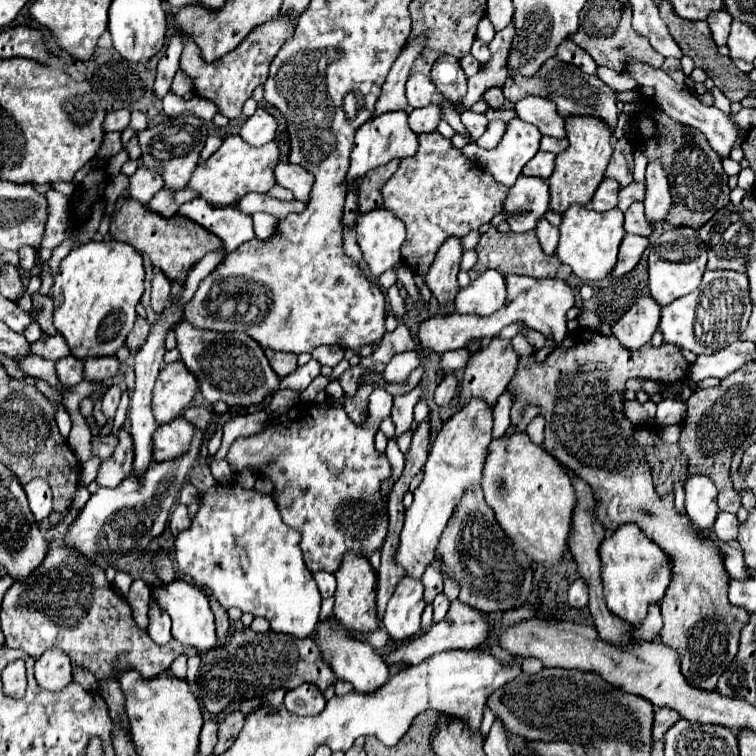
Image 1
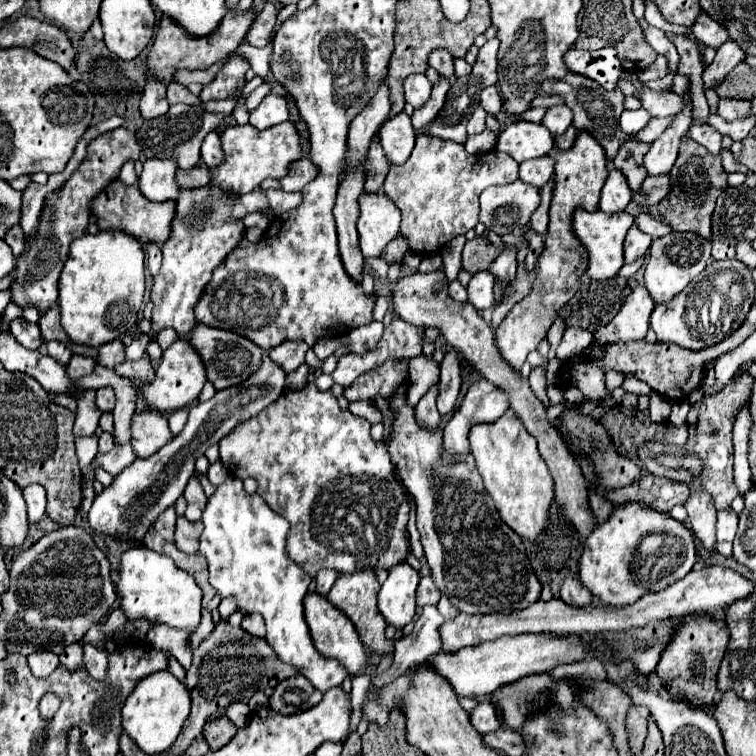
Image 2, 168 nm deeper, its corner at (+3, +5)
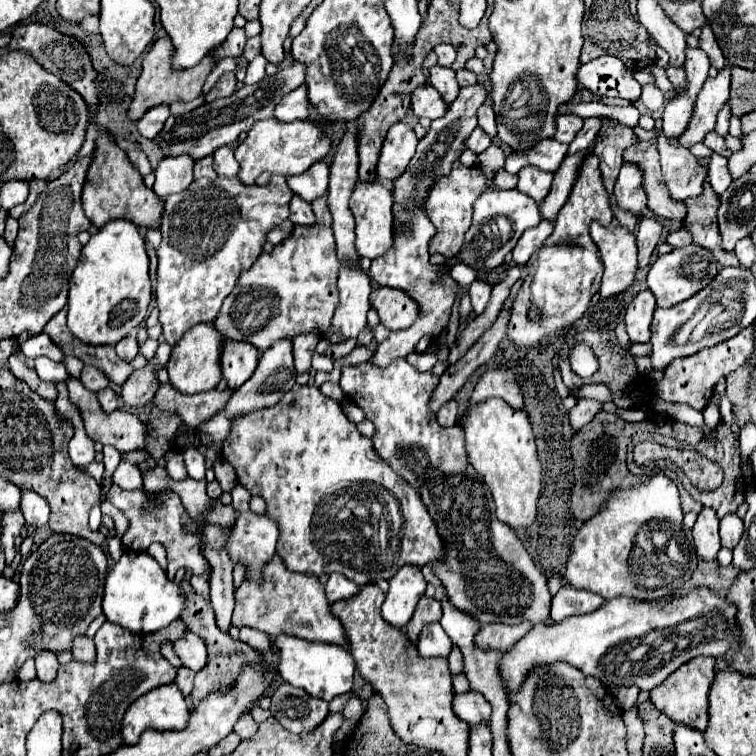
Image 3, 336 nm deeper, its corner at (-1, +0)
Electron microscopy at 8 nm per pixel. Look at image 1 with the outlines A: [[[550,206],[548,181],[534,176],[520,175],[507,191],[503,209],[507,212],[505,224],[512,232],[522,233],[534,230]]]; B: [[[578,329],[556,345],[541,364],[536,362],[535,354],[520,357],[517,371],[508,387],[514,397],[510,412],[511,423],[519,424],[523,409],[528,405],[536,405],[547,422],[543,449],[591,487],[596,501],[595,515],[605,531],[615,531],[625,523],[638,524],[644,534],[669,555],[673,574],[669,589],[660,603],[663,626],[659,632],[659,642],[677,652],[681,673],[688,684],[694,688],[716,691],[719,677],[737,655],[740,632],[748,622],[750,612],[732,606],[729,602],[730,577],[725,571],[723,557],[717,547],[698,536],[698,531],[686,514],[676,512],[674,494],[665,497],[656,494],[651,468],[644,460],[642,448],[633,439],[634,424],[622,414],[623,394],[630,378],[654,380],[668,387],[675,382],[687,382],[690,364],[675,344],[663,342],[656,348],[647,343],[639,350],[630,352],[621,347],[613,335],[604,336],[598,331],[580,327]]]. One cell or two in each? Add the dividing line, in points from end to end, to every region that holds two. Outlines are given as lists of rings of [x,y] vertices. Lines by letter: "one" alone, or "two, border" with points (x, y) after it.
A: one
B: one

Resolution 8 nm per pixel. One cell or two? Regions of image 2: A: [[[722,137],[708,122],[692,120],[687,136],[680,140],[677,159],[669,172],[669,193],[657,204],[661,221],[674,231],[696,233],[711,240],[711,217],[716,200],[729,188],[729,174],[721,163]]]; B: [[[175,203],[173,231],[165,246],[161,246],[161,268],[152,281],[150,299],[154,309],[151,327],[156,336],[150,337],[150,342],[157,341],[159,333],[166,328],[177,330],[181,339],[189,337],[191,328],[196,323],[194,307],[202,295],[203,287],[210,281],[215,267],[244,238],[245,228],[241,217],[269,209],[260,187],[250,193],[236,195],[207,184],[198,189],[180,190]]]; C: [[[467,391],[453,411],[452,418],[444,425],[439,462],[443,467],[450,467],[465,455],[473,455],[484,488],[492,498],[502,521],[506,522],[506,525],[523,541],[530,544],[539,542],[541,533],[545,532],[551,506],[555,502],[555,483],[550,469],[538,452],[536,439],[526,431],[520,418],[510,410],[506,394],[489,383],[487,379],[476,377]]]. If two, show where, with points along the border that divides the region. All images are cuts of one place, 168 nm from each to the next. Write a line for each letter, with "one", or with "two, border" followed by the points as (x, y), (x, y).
A: two, border (687, 136), (693, 138), (711, 154), (720, 156)
B: one
C: two, border (509, 408), (492, 422), (477, 423), (469, 431), (468, 441), (471, 453)

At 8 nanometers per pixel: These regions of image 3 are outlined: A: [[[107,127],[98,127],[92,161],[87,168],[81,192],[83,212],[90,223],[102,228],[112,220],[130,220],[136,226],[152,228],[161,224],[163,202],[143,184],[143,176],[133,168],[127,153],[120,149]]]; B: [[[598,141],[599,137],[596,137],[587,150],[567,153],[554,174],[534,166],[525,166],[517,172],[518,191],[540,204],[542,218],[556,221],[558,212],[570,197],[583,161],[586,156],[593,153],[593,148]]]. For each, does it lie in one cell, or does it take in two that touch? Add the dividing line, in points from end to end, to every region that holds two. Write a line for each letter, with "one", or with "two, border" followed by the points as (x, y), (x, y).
A: one
B: two, border (554, 174), (550, 189), (540, 204)

